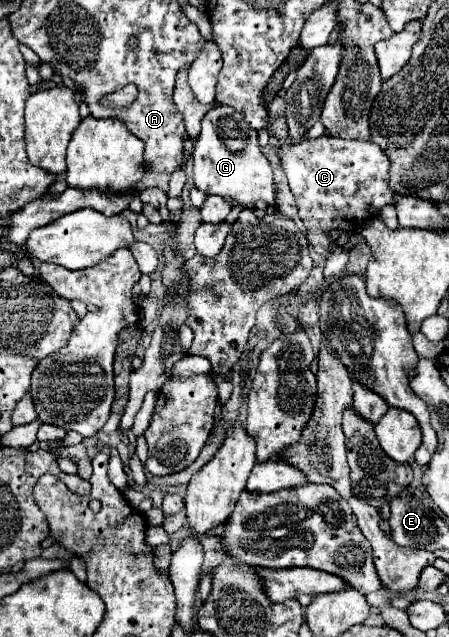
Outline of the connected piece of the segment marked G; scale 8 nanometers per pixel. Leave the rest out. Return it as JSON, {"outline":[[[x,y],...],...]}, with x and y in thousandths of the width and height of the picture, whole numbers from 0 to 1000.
{"outline":[[[481,163],[450,185],[450,207],[432,223],[432,286],[459,305],[503,305],[521,320],[566,320],[575,311],[615,317],[601,254],[575,232],[575,207],[552,201],[539,176]]]}

